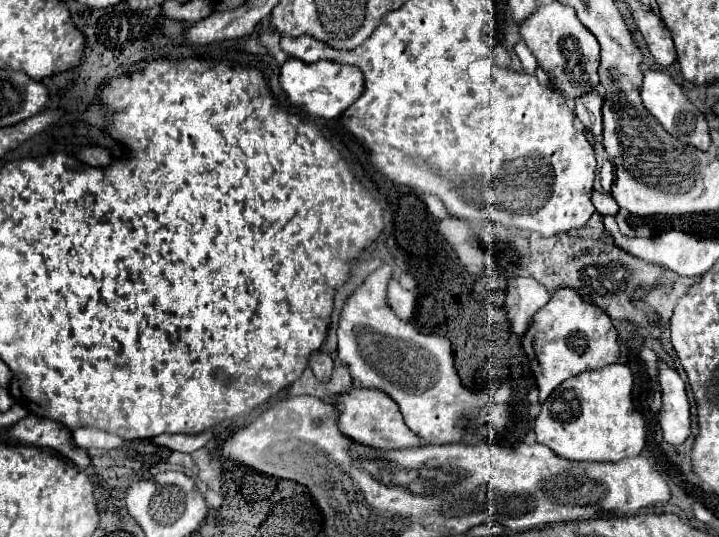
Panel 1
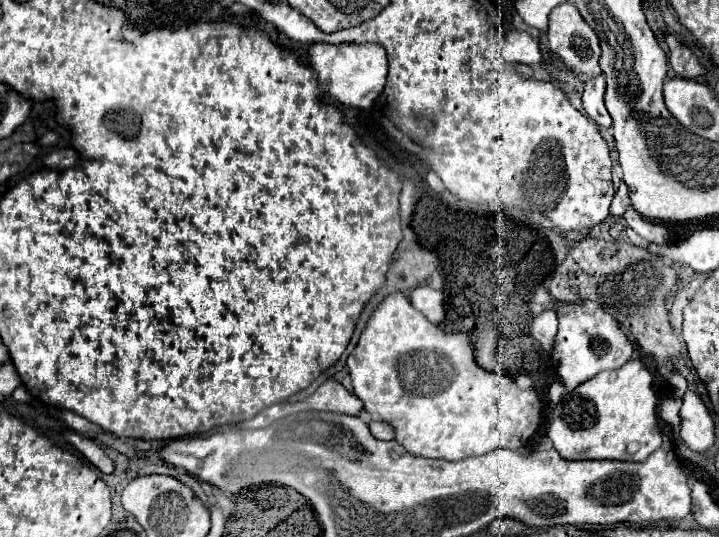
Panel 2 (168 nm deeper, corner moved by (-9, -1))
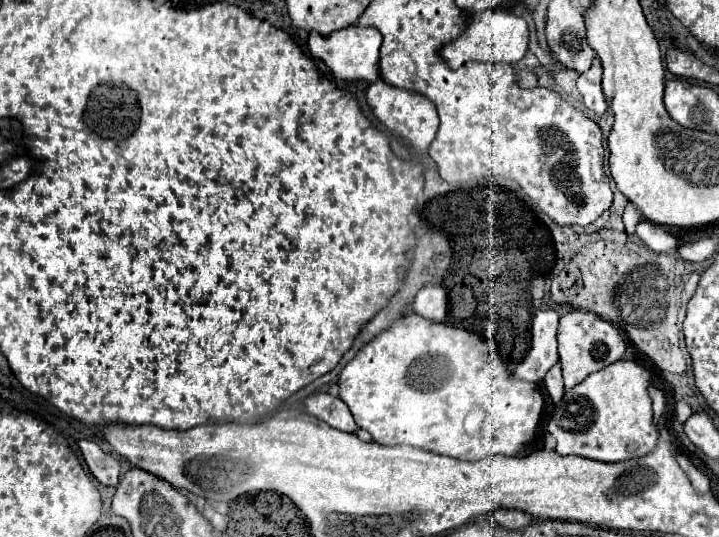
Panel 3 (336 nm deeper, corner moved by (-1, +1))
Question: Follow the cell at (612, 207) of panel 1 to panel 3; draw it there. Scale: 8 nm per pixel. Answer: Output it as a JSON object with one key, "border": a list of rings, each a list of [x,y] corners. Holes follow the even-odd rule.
{"border":[[[641,220],[641,222],[637,224],[635,234],[637,234],[651,250],[655,250],[655,252],[659,252],[659,254],[661,254],[661,252],[671,252],[671,250],[677,248],[675,236],[671,236],[663,226],[653,224],[653,222],[649,222],[649,220]]]}

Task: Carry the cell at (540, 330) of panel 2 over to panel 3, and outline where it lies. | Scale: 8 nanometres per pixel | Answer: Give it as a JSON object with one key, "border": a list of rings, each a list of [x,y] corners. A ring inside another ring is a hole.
{"border":[[[551,308],[539,310],[533,316],[531,352],[527,354],[525,362],[521,362],[515,368],[515,378],[527,382],[541,382],[543,376],[549,372],[549,368],[559,360],[557,340],[555,340],[557,322],[559,322],[559,314]]]}

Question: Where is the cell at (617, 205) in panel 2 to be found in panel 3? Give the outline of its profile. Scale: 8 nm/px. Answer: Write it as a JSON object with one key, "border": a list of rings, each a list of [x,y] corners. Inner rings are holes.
{"border":[[[628,203],[624,214],[623,222],[625,225],[626,232],[628,234],[634,234],[636,225],[641,221],[641,214],[637,211],[632,203]]]}

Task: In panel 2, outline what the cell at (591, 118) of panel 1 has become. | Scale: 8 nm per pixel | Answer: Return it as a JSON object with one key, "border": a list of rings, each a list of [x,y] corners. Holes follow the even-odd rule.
{"border":[[[599,74],[593,80],[589,80],[585,84],[585,92],[583,92],[583,108],[589,114],[591,120],[595,120],[599,126],[609,128],[611,126],[611,116],[605,108],[603,102],[603,94],[605,94],[605,76]]]}

